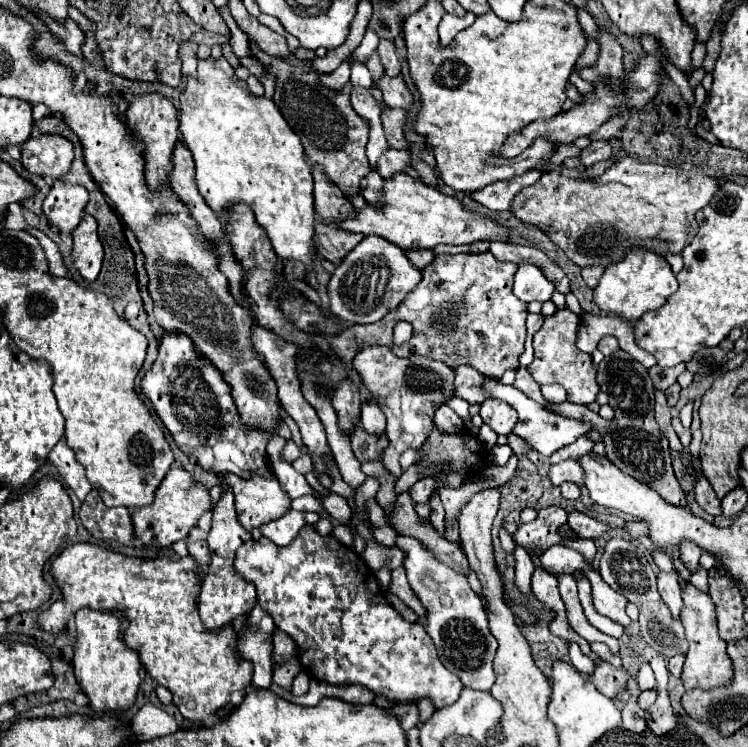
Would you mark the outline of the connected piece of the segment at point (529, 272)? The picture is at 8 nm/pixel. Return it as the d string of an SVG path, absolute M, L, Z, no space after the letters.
M520 266L514 276L514 294L522 302L548 302L552 300L554 286L548 282L536 266Z

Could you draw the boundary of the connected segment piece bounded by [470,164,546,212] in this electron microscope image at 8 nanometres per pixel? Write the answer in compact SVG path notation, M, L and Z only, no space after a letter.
M544 164L540 168L532 168L520 176L512 176L508 180L500 180L494 184L488 184L482 190L476 190L470 194L472 200L476 200L478 204L486 206L492 212L502 212L502 210L510 210L510 204L516 196L516 192L520 192L522 188L534 184L540 176L542 176L542 168L546 168Z

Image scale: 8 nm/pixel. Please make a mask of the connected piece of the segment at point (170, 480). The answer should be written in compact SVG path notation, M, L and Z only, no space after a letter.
M174 464L162 484L156 490L156 498L150 506L142 506L132 510L132 520L134 520L134 530L136 530L136 540L142 546L150 548L168 548L178 540L188 538L190 530L198 524L200 516L204 512L212 510L210 494L208 488L202 486L200 482L194 482L192 474L184 470L182 466Z

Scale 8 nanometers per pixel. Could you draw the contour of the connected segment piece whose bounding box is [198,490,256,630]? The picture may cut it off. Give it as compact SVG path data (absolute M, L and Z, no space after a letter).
M224 490L222 498L218 500L218 504L212 510L212 530L208 534L212 562L208 566L206 578L202 582L202 592L198 598L200 618L208 630L216 630L216 628L222 628L224 624L230 624L236 616L248 614L256 604L256 588L252 584L248 584L238 572L234 572L236 550L250 538L252 538L252 534L236 518L234 494L230 490Z

